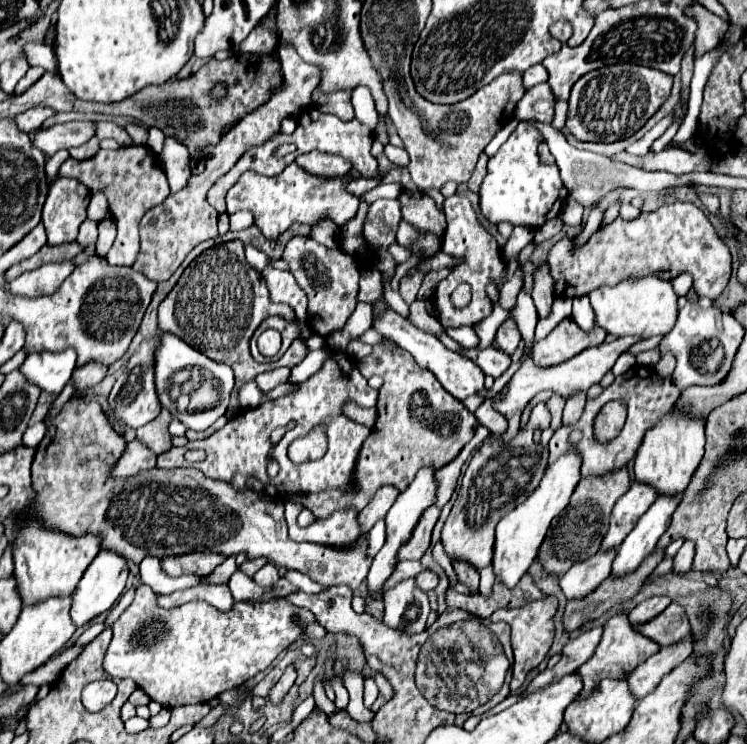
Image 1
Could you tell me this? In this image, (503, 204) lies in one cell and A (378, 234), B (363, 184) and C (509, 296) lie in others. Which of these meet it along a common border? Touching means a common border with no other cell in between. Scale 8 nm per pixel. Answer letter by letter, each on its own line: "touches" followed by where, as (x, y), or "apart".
A: apart
B: apart
C: apart

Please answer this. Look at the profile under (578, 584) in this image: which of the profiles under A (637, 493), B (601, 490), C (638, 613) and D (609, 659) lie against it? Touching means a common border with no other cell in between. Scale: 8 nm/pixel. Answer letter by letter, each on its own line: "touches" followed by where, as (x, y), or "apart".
A: touches (606, 550)
B: touches (577, 563)
C: apart
D: apart

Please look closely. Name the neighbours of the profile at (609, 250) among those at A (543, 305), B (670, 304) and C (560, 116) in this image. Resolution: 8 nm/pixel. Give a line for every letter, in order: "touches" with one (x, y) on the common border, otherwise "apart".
A: touches (553, 279)
B: touches (629, 279)
C: apart

